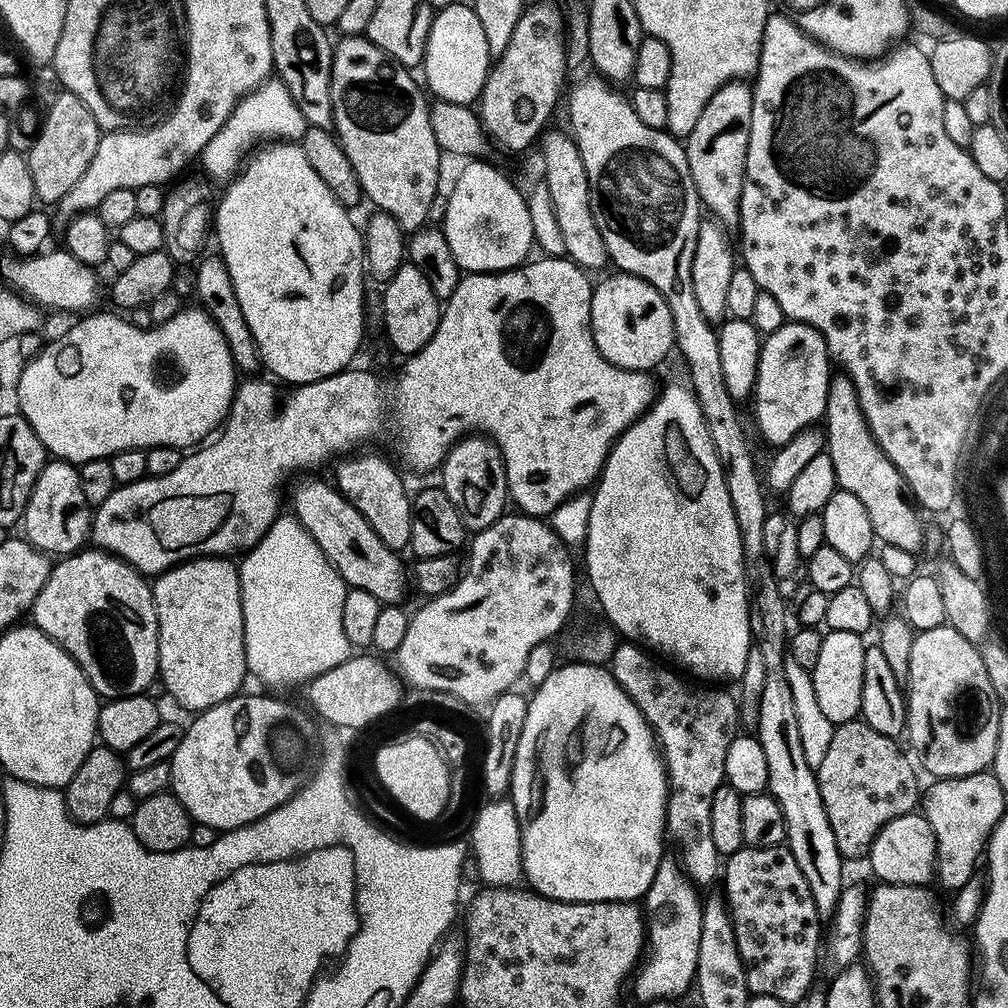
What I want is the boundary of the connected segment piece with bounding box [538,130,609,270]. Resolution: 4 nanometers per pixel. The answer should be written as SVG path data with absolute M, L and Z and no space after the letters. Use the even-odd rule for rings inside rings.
M552 131L543 133L538 149L545 156L546 183L550 188L550 199L558 220L559 231L565 242L567 259L585 270L600 268L603 264L609 263L608 251L606 242L602 242L602 234L594 222L594 214L590 210L590 182L586 178L586 162L582 162L582 154L576 141L567 131Z

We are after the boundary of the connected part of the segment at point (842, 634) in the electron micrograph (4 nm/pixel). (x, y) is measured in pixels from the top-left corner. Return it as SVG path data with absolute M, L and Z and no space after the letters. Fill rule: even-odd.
M850 630L825 631L822 635L822 650L818 650L818 662L810 669L814 708L823 719L834 726L845 724L860 716L862 706L862 658L866 640L864 636L850 634Z

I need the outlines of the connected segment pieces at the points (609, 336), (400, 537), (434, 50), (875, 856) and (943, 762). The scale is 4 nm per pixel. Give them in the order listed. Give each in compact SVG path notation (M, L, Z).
M617 271L616 276L608 276L601 284L597 283L592 289L592 305L590 306L590 322L594 342L600 353L610 363L619 368L628 368L632 372L648 372L655 364L660 364L668 356L668 351L673 351L676 343L676 331L674 330L674 318L670 314L670 306L666 306L666 298L637 276L631 276L628 272Z
M363 452L349 455L335 465L335 487L348 499L350 506L354 506L354 510L370 522L370 530L374 530L374 534L378 534L378 538L382 538L392 552L403 553L402 550L405 551L411 542L413 497L404 489L403 478L386 457L376 452Z
M451 2L441 7L433 15L422 63L427 91L436 100L471 105L480 99L489 67L490 57L487 52L485 31L482 30L473 5L468 2L466 4Z
M919 811L902 814L886 822L868 847L867 860L877 881L885 884L927 885L936 871L936 839L934 830L930 830L930 822L926 822Z
M950 627L935 628L934 630L926 630L925 632L916 632L912 638L912 645L910 646L910 670L908 671L908 678L906 681L906 740L909 740L912 743L911 751L917 752L920 755L919 763L922 765L924 763L924 768L926 771L932 775L932 778L939 778L942 780L949 780L950 778L958 778L959 776L965 776L966 774L978 774L979 772L989 771L992 767L992 759L994 758L994 750L998 750L998 722L1000 721L1000 713L1002 711L1002 705L1000 700L995 696L994 688L990 684L990 677L986 672L986 668L983 665L982 658L980 657L980 649L975 643L966 638L962 638L962 634L958 634L958 630L954 630Z

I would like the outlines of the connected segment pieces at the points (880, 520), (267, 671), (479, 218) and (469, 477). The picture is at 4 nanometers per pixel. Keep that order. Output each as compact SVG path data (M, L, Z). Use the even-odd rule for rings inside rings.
M837 374L829 379L826 410L822 420L824 424L828 423L826 453L834 464L836 483L843 491L854 494L854 498L858 498L862 506L866 506L866 514L870 514L875 539L890 546L898 546L898 550L919 553L924 544L924 528L920 525L921 513L910 499L903 474L878 446L862 414L849 376Z
M281 515L270 526L270 530L255 544L254 547L248 549L243 557L244 561L239 561L240 570L240 593L242 594L242 614L244 615L244 637L246 638L246 662L248 663L248 671L253 677L257 676L264 684L269 684L269 689L280 690L276 688L284 688L287 684L307 685L309 681L315 679L316 676L322 675L324 671L330 670L332 667L338 666L343 660L347 660L350 656L350 649L346 642L346 633L342 630L342 602L346 598L348 588L344 580L336 572L336 567L329 564L326 554L322 554L322 550L318 546L318 542L314 542L314 538L310 538L310 534L300 521L291 515Z
M470 160L448 196L442 227L461 271L497 273L519 267L534 246L530 212L523 191L487 160Z
M482 434L460 440L440 467L441 487L452 500L467 531L477 532L492 525L508 506L508 480L500 448Z

